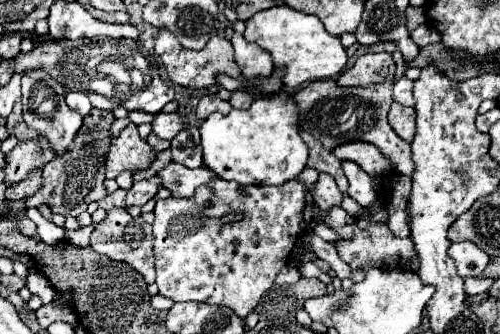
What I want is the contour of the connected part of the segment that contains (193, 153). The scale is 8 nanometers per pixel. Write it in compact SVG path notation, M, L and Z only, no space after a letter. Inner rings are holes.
M189 126L181 130L173 140L171 140L171 152L173 152L173 162L179 162L187 168L199 168L203 166L203 154L201 154L201 140L199 140L199 128Z

